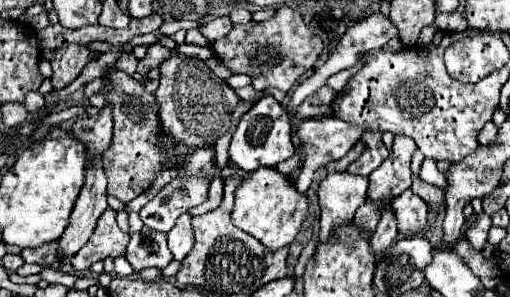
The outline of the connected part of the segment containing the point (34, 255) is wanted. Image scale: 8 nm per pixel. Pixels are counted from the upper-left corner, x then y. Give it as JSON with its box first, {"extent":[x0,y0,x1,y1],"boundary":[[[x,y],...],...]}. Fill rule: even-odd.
{"extent":[22,241,60,269],"boundary":[[[56,241],[36,247],[36,249],[22,249],[22,259],[24,263],[38,263],[38,265],[48,265],[50,269],[58,269],[60,261],[56,261]]]}

